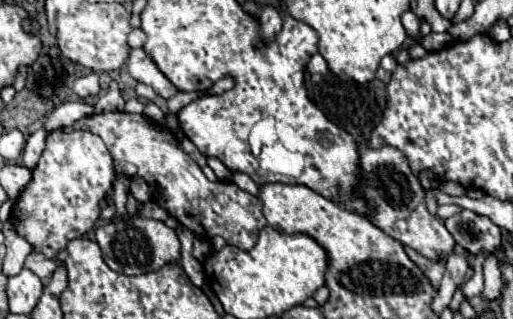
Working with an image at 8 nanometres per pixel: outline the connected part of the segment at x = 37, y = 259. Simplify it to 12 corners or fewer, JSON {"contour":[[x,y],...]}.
{"contour":[[30,253],[26,257],[26,269],[48,285],[54,269],[64,265],[54,259]]}

